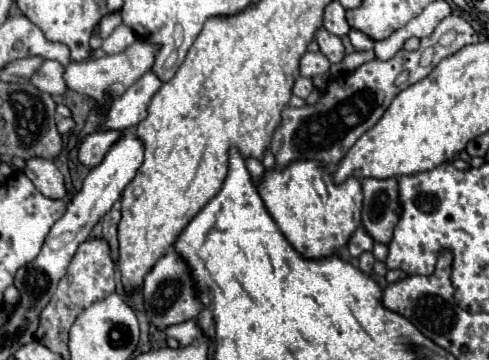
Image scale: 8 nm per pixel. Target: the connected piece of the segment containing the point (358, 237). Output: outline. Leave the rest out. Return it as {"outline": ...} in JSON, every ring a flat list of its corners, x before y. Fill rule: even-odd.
{"outline":[[358,228,356,232,354,232,354,236,350,238,350,242,348,242,348,252,350,252,350,256,360,256,362,252,370,252,372,250,372,246,374,246,374,240,366,234,366,230,364,228]]}

